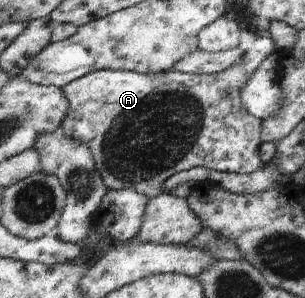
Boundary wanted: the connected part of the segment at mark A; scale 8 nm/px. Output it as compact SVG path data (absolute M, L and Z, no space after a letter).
M260 36L254 40L253 47L246 51L239 64L219 74L167 71L144 75L111 69L89 73L64 86L70 110L61 127L65 136L89 147L105 184L113 191L135 189L149 198L156 197L167 192L164 182L169 177L195 167L228 173L257 172L265 165L260 153L264 125L261 119L244 107L242 91L261 63L275 52L278 52L278 48L272 37Z

